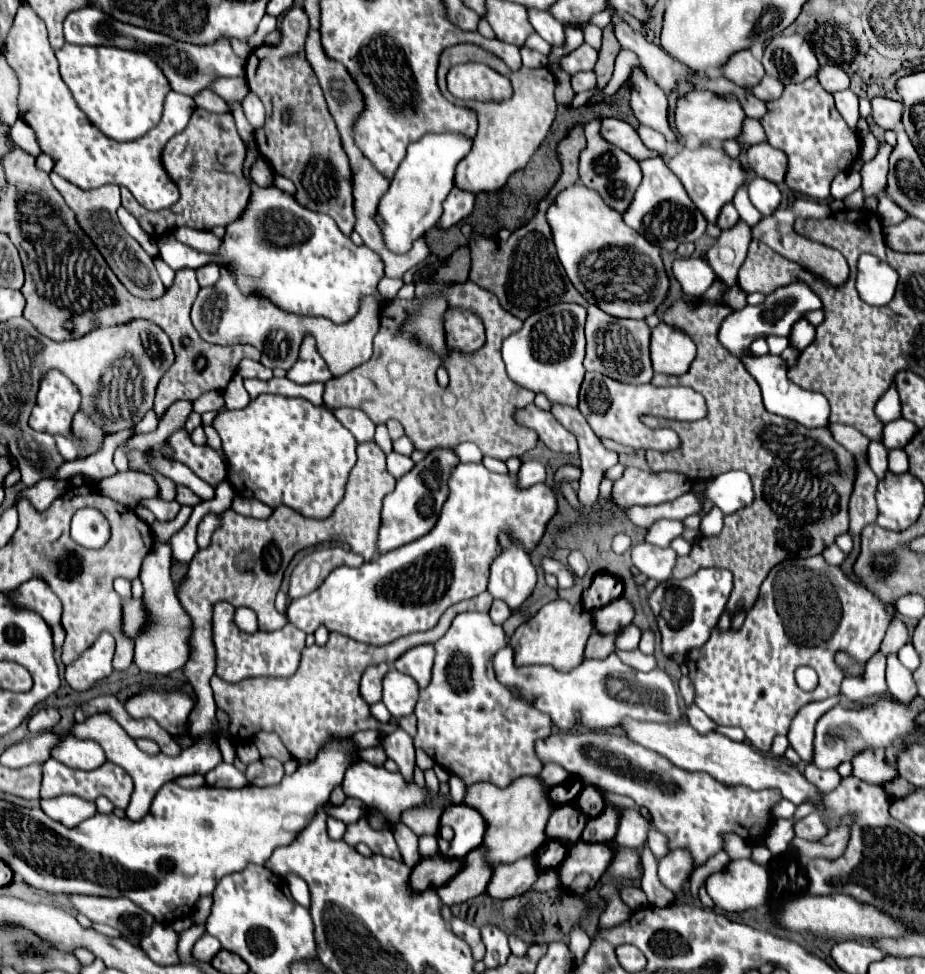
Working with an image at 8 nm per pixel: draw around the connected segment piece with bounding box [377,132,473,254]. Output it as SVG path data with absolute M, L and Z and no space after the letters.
M445 132L445 134L429 134L421 140L409 144L407 156L399 164L389 190L379 202L377 212L383 218L383 238L391 252L405 254L409 252L413 240L431 230L439 216L443 214L441 202L455 186L455 166L469 154L473 146L473 138L463 136L461 132Z

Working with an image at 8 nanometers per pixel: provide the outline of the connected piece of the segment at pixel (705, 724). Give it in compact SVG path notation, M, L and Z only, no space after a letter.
M687 706L685 710L687 718L689 718L689 724L699 732L699 734L707 734L707 732L713 732L717 728L717 724L705 716L703 710L699 710L697 706Z

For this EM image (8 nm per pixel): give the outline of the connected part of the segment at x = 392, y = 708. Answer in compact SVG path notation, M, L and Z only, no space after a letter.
M391 668L383 678L383 702L395 720L413 714L417 704L417 684L411 676Z

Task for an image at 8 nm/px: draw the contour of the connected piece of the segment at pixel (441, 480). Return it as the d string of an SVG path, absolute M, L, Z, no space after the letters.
M431 450L421 462L413 466L409 474L397 480L397 486L383 500L381 528L379 528L379 552L391 552L399 546L405 546L421 536L425 536L437 522L439 512L449 496L449 472L459 464L459 458L453 450Z

